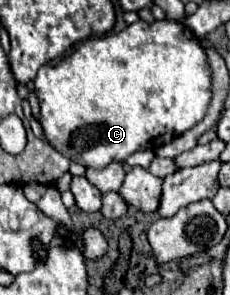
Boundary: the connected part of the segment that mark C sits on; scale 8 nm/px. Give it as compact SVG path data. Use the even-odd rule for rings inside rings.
M139 20L119 34L109 32L83 42L55 66L41 66L35 94L41 102L41 126L47 142L73 162L105 168L109 162L125 162L137 150L157 150L199 124L211 100L211 66L197 36L183 22L147 24Z

